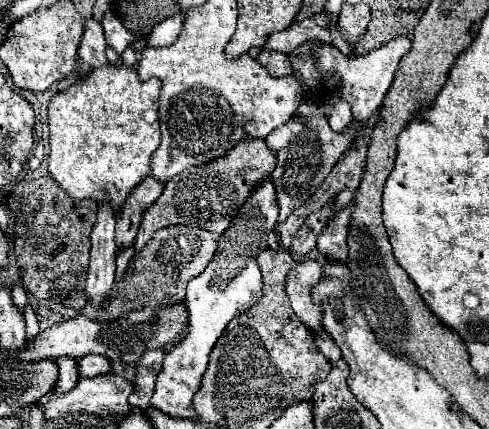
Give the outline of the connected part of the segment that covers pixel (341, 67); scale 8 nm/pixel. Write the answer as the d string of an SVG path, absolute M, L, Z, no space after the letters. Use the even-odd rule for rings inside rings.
M397 37L377 49L373 49L371 53L367 55L361 55L361 57L347 57L343 55L335 45L331 43L321 43L319 45L313 45L311 47L311 55L315 57L315 65L317 65L317 71L319 71L319 83L321 83L321 89L329 89L327 81L331 77L339 77L341 79L341 85L337 89L337 95L343 97L349 105L353 105L353 115L355 115L355 121L361 121L361 125L367 125L369 117L381 107L381 101L387 93L387 89L391 87L391 81L393 81L393 75L397 71L397 65L401 61L401 57L411 49L411 39L409 37Z

